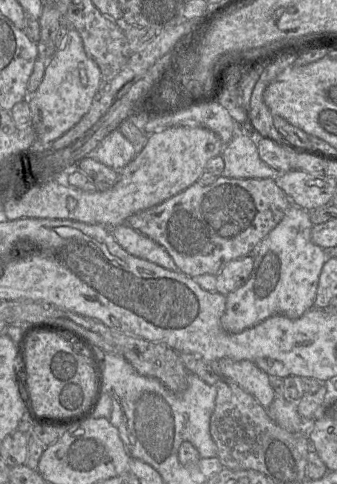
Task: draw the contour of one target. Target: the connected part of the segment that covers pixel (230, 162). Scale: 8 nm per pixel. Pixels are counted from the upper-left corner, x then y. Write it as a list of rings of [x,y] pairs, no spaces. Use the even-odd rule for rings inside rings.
[[[250,122],[247,129],[238,126],[238,133],[225,145],[222,153],[225,167],[221,176],[236,179],[277,180],[277,172],[261,160],[257,148],[257,138],[250,133]]]

